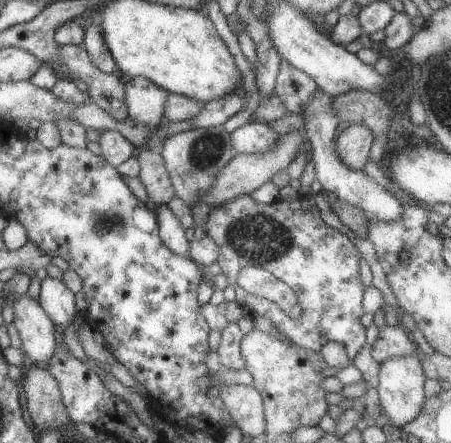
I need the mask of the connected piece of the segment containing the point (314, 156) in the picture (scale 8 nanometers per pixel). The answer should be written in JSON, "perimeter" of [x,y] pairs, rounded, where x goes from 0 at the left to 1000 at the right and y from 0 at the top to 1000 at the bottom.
{"perimeter":[[[710,201],[692,219],[674,246],[674,302],[687,321],[687,343],[683,359],[698,372],[698,404],[710,413],[718,433],[745,440],[749,449],[803,472],[818,492],[831,492],[836,499],[874,499],[887,485],[889,463],[878,447],[851,422],[820,402],[805,381],[776,381],[767,377],[745,345],[745,282],[749,264],[736,251],[736,219],[718,214]]]}

